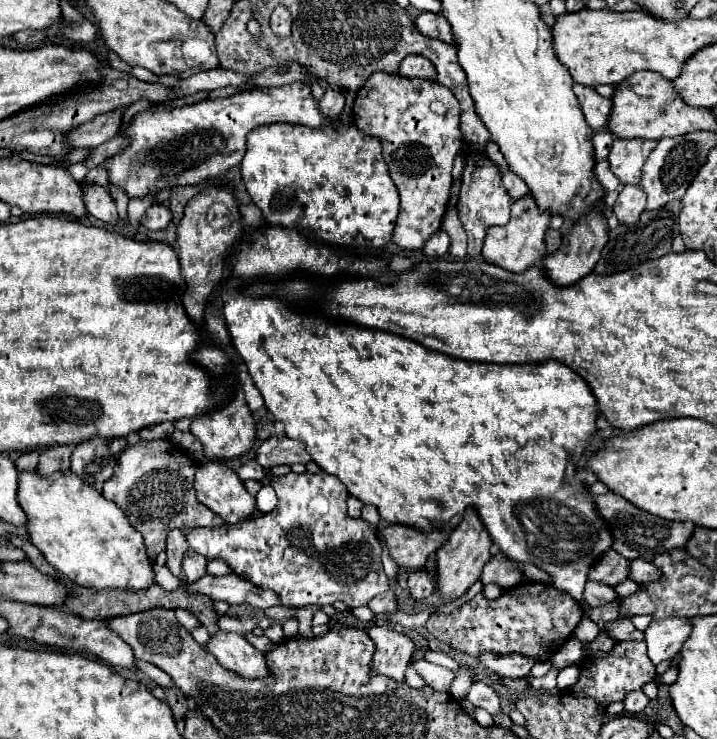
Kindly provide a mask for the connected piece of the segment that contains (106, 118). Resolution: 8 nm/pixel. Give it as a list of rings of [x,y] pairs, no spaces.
[[[113,109],[109,113],[97,115],[91,123],[83,123],[83,125],[75,127],[75,131],[69,133],[69,143],[75,149],[79,149],[79,147],[95,149],[97,145],[101,145],[117,135],[121,117],[123,117],[121,109]]]

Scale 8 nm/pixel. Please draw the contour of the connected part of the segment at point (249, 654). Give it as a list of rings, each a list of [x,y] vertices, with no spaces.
[[[219,631],[217,635],[211,637],[211,641],[205,645],[205,649],[209,653],[213,653],[225,669],[235,671],[241,677],[257,679],[257,677],[267,677],[269,675],[265,653],[255,649],[239,633]]]

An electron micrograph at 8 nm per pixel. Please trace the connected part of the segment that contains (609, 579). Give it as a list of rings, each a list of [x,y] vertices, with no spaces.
[[[609,551],[597,565],[591,567],[589,579],[615,587],[617,583],[629,579],[629,567],[631,567],[629,559],[623,559],[623,555],[619,555],[617,551]]]

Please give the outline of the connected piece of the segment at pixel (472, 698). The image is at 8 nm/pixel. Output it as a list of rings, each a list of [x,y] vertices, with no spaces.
[[[473,683],[467,697],[465,697],[473,707],[481,707],[485,711],[489,711],[491,715],[501,715],[501,705],[499,705],[499,697],[493,691],[493,687],[485,685],[485,683]]]

